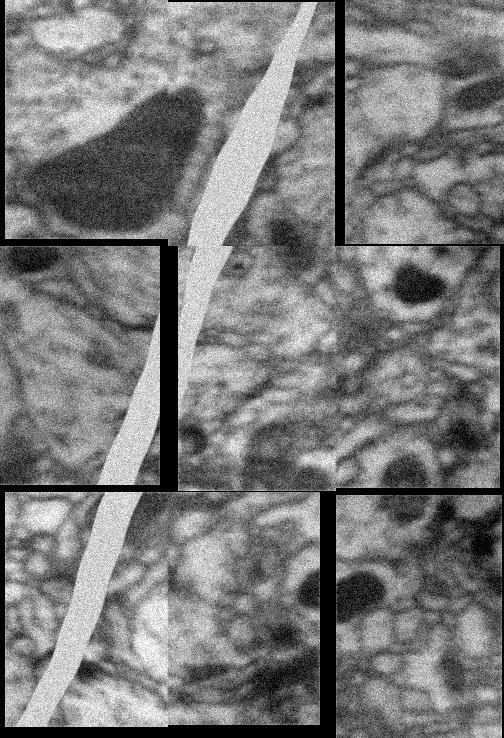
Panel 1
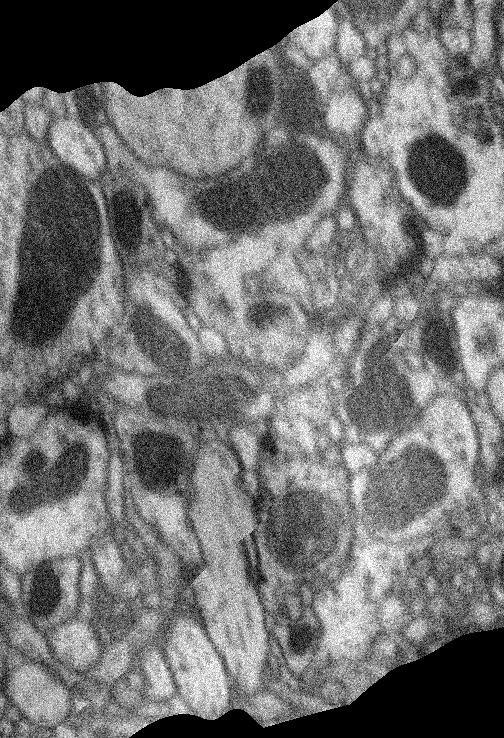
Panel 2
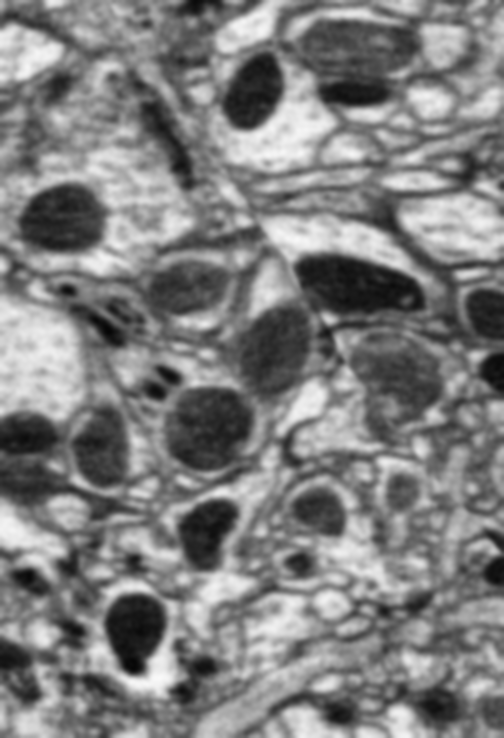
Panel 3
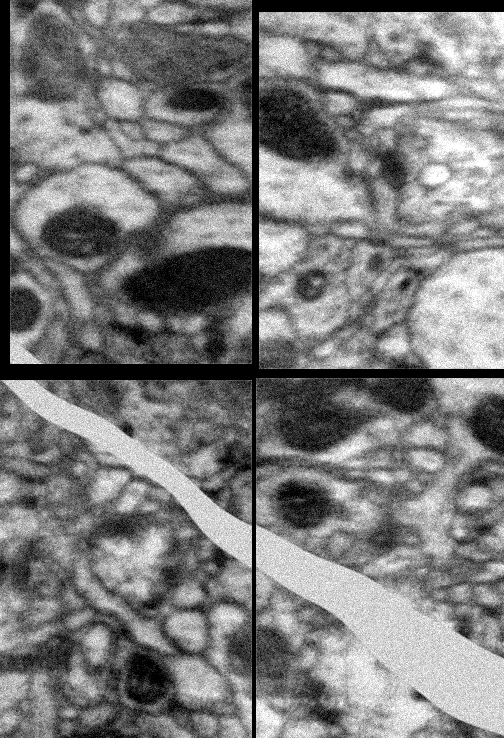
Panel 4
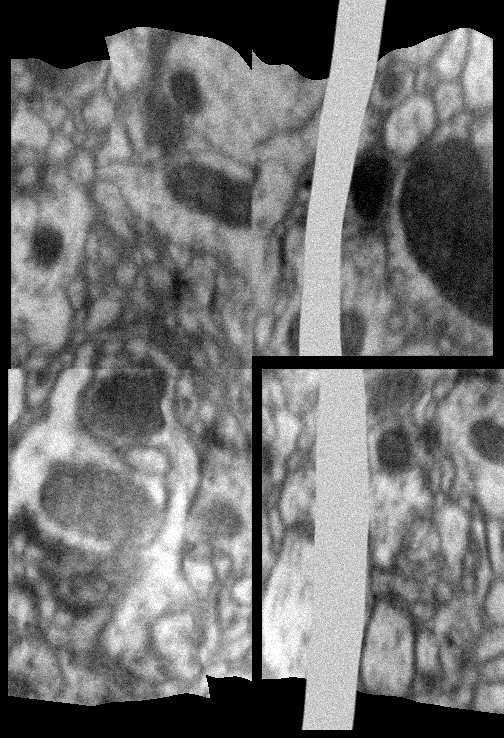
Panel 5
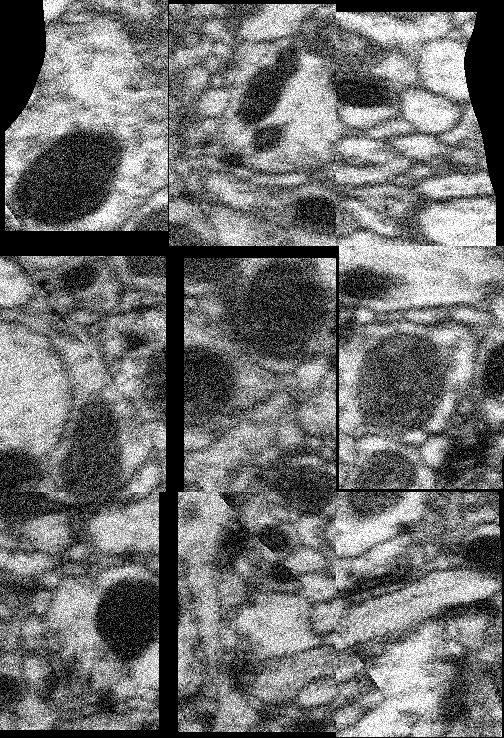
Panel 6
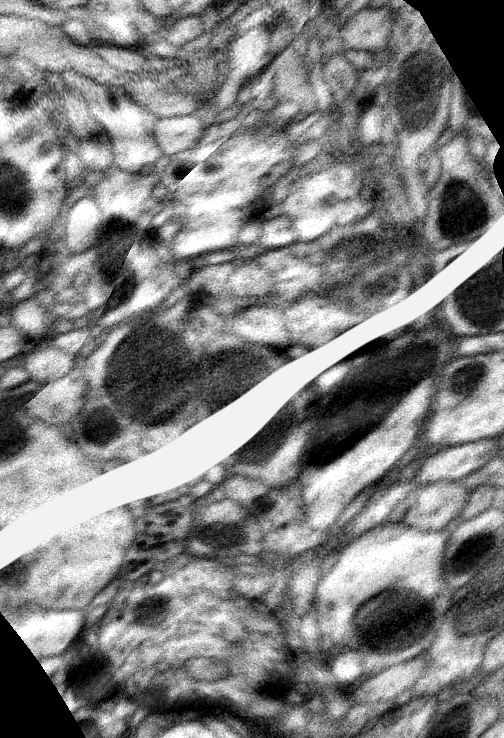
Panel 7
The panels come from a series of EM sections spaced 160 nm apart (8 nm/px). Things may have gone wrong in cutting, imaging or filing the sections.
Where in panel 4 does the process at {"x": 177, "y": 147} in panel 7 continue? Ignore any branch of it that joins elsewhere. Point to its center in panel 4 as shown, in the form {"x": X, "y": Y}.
{"x": 186, "y": 629}

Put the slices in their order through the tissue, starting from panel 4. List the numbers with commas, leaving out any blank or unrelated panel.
4, 7, 3, 6, 2, 5, 1

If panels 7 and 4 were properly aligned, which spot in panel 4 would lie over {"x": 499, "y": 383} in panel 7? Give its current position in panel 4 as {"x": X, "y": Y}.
{"x": 49, "y": 216}

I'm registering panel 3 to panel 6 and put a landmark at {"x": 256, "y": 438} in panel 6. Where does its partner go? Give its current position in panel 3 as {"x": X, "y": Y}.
{"x": 262, "y": 466}

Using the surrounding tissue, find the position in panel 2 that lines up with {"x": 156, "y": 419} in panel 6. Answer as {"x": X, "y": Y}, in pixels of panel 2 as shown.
{"x": 305, "y": 274}

